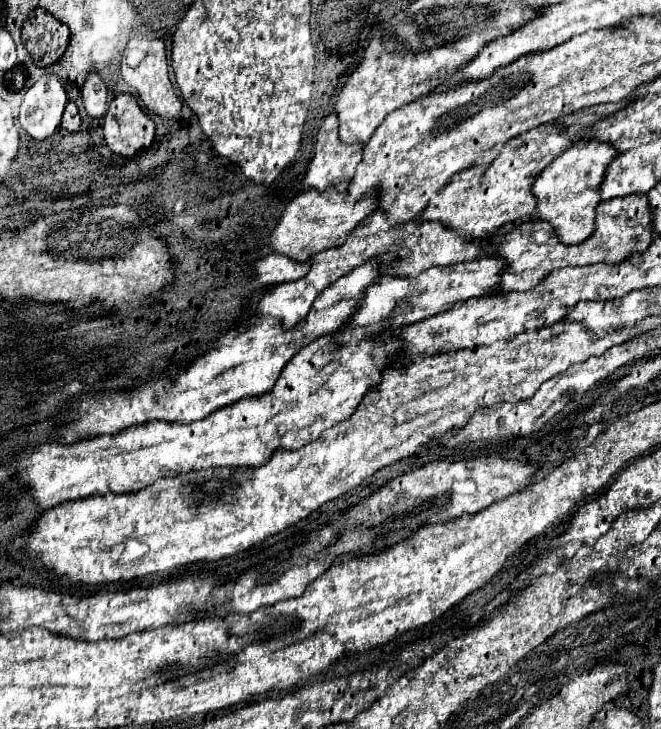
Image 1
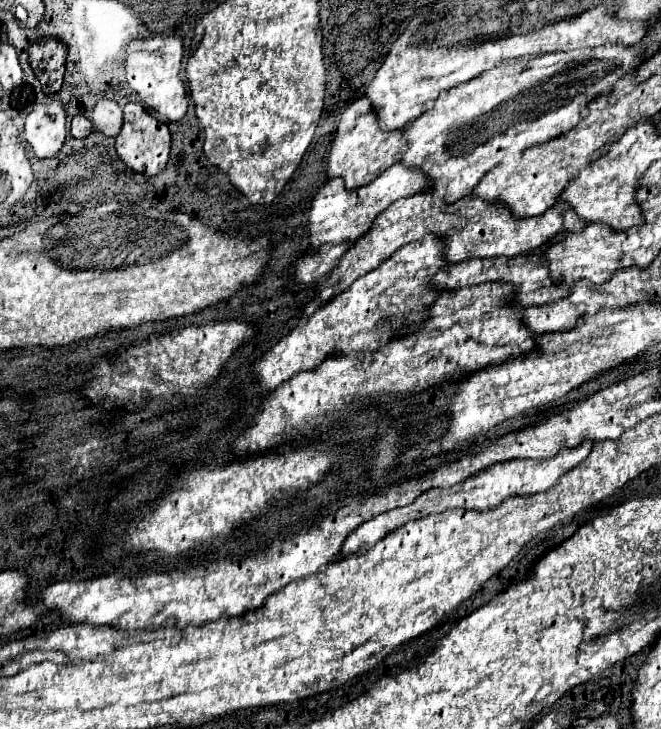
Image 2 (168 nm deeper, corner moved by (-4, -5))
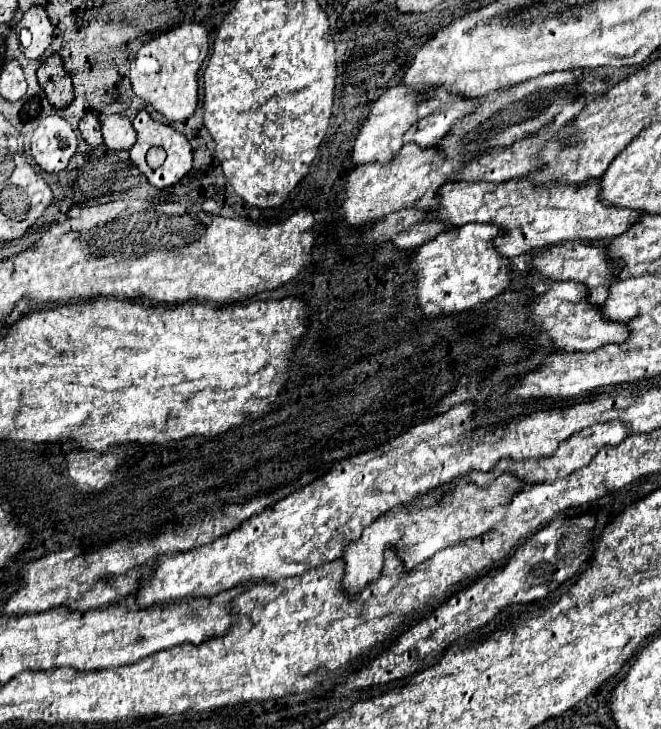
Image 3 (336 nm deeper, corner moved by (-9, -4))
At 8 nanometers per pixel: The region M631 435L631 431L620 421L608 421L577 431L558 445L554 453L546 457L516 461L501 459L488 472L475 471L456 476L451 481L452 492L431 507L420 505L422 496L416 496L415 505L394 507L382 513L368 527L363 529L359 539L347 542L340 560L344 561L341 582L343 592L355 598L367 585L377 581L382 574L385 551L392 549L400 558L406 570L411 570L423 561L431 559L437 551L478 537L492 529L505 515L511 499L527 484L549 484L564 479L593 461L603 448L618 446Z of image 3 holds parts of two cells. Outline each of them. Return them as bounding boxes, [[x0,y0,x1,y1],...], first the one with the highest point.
[[468,421,631,486],[340,472,527,598]]

